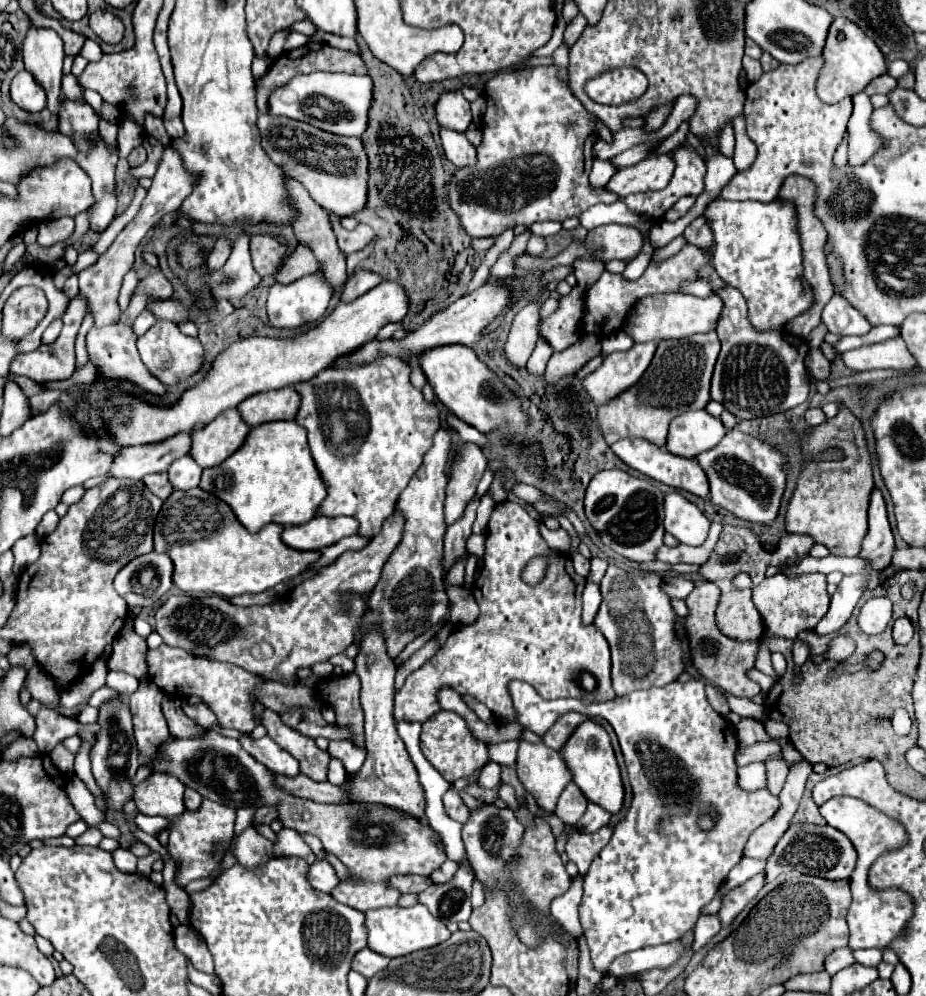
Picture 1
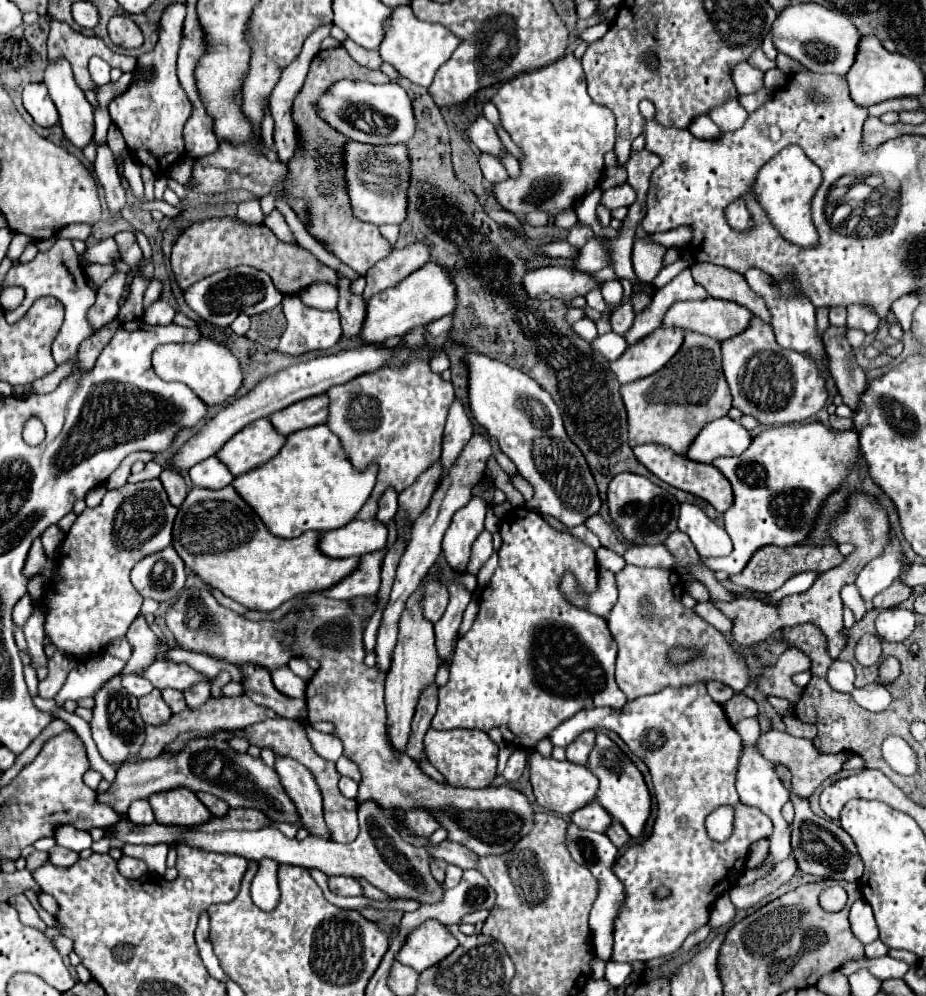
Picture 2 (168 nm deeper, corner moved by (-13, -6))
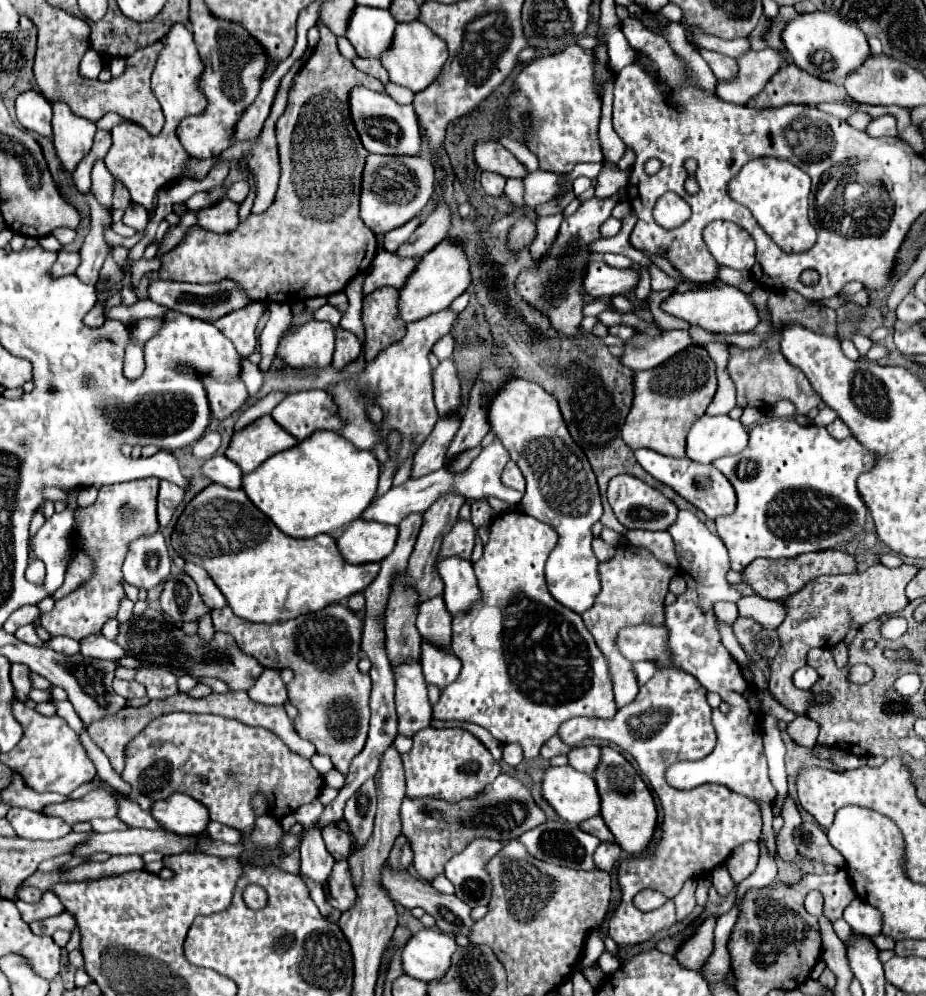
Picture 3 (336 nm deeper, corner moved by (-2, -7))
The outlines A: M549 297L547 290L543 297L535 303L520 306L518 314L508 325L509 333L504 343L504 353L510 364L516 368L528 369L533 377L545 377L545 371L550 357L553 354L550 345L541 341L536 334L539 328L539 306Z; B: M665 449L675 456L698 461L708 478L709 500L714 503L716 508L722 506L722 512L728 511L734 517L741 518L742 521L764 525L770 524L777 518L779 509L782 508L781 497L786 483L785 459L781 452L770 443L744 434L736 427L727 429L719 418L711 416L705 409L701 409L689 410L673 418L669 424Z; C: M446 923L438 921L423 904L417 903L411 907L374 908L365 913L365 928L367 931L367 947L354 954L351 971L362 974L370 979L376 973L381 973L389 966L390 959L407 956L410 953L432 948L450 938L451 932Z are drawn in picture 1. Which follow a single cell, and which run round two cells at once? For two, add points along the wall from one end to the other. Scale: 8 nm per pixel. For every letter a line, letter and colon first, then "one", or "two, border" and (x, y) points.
A: two, border (539, 339), (527, 359), (526, 366)
B: two, border (727, 429), (716, 445), (706, 451), (702, 451), (696, 458)
C: two, border (367, 947), (379, 953), (390, 958)

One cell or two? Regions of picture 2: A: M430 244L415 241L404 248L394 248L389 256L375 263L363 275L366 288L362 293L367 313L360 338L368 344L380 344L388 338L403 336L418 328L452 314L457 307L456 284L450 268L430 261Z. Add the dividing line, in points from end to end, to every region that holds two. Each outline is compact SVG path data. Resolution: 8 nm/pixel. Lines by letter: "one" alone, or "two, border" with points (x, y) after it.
A: two, border (429, 261), (411, 271), (393, 286), (378, 291), (366, 301)

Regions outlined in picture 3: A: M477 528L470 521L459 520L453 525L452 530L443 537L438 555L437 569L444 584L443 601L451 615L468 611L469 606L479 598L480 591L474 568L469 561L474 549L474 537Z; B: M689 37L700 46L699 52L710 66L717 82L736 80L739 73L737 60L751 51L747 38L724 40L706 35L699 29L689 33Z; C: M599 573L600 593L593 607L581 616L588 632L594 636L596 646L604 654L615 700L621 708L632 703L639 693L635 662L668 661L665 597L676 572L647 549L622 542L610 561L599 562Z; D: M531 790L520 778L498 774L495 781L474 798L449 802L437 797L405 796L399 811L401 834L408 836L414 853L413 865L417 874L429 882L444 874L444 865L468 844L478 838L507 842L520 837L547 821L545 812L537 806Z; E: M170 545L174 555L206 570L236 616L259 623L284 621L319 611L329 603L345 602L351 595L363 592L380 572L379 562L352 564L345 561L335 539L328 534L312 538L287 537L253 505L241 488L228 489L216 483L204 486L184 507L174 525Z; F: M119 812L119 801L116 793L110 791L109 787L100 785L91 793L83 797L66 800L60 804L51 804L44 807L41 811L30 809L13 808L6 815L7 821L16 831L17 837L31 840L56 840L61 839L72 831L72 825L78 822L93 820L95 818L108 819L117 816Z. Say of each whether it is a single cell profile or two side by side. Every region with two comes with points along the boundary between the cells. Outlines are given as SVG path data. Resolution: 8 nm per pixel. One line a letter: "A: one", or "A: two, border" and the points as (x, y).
A: two, border (468, 560), (457, 555), (449, 555), (442, 557), (438, 561)
B: two, border (701, 48), (721, 52), (736, 60)
C: two, border (664, 626), (637, 624), (625, 628), (616, 637), (619, 650), (634, 662)
D: one
E: one
F: two, border (41, 812), (60, 816), (70, 826)

